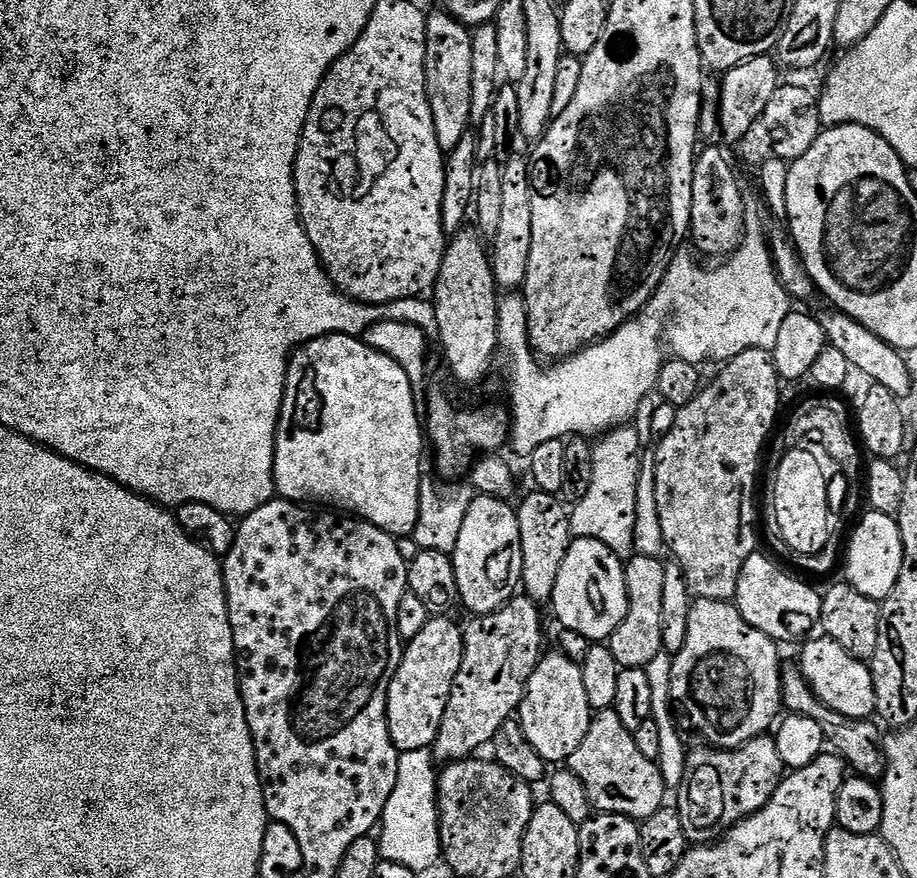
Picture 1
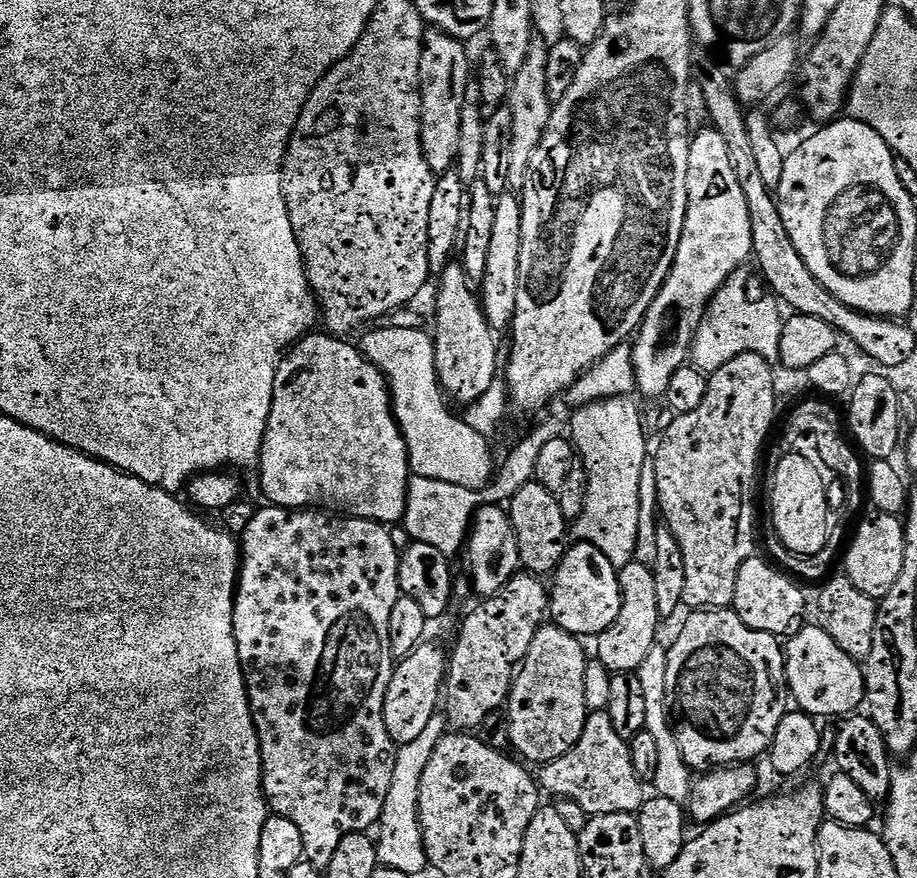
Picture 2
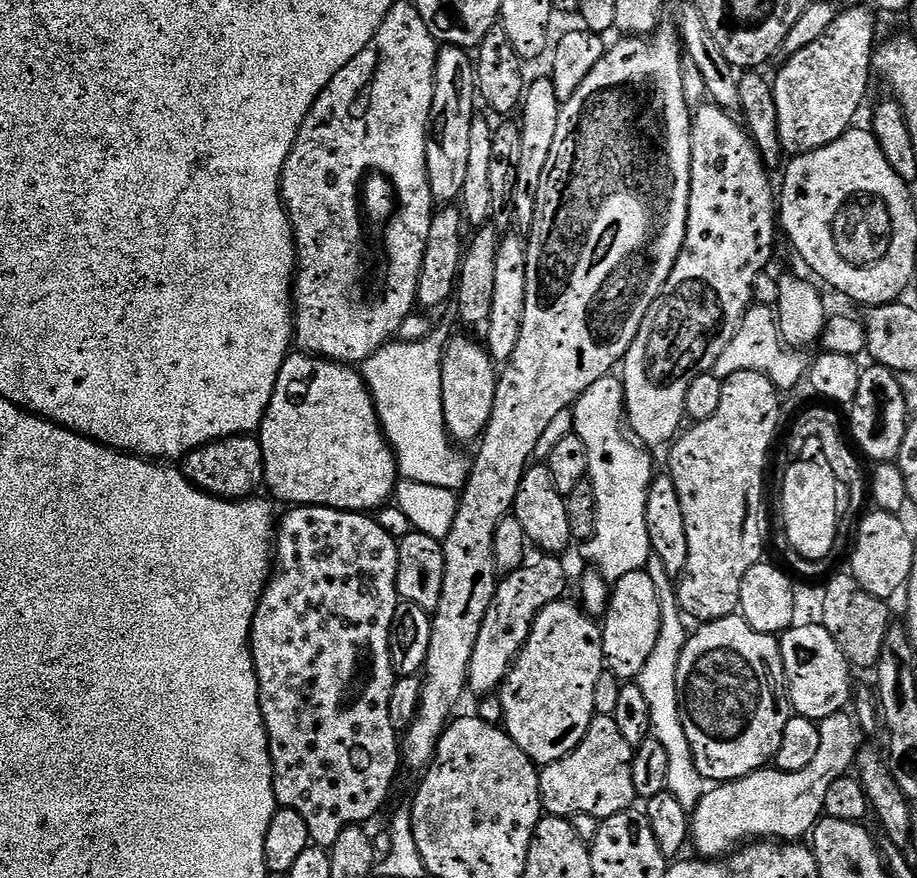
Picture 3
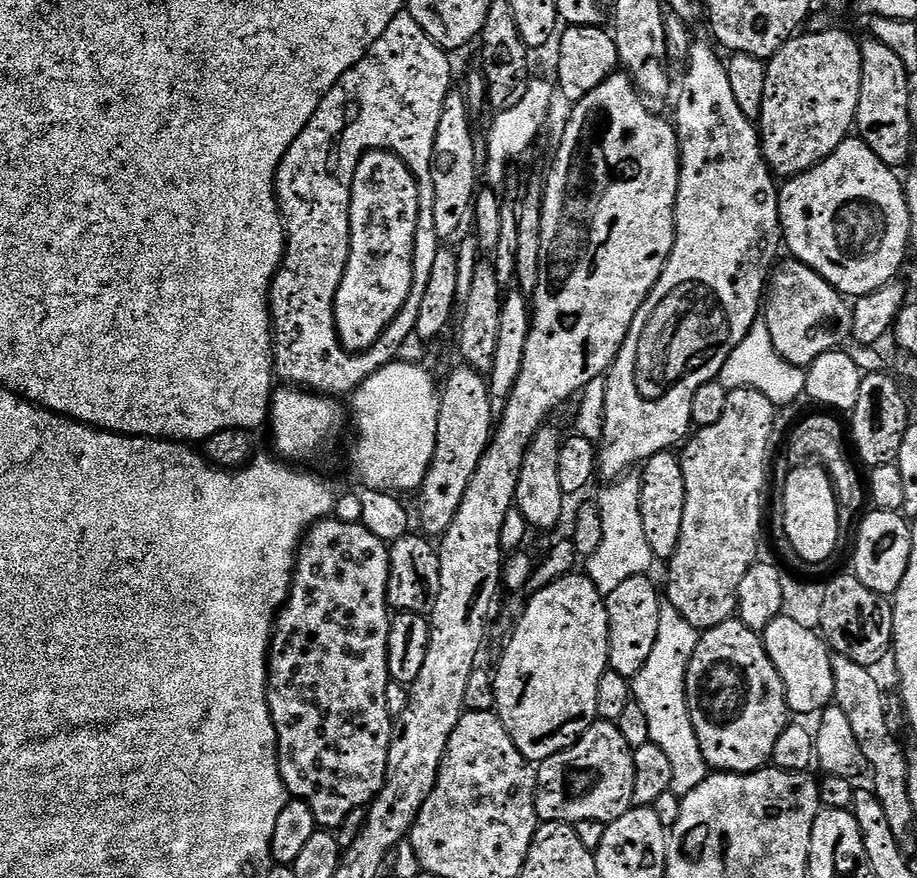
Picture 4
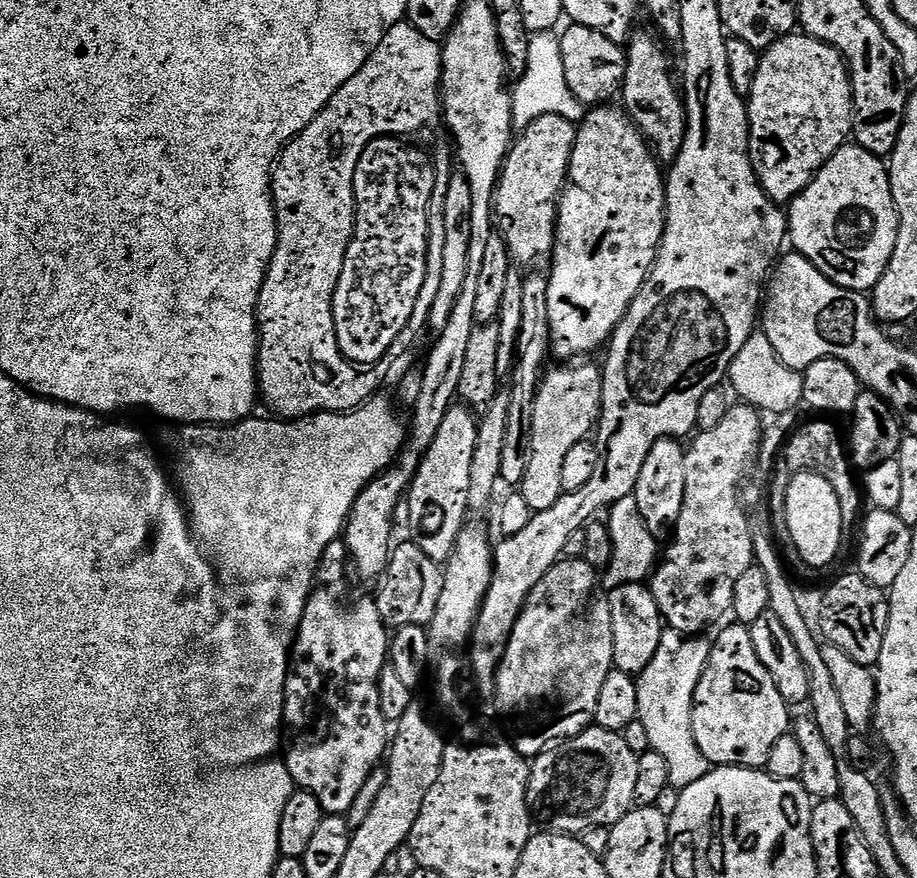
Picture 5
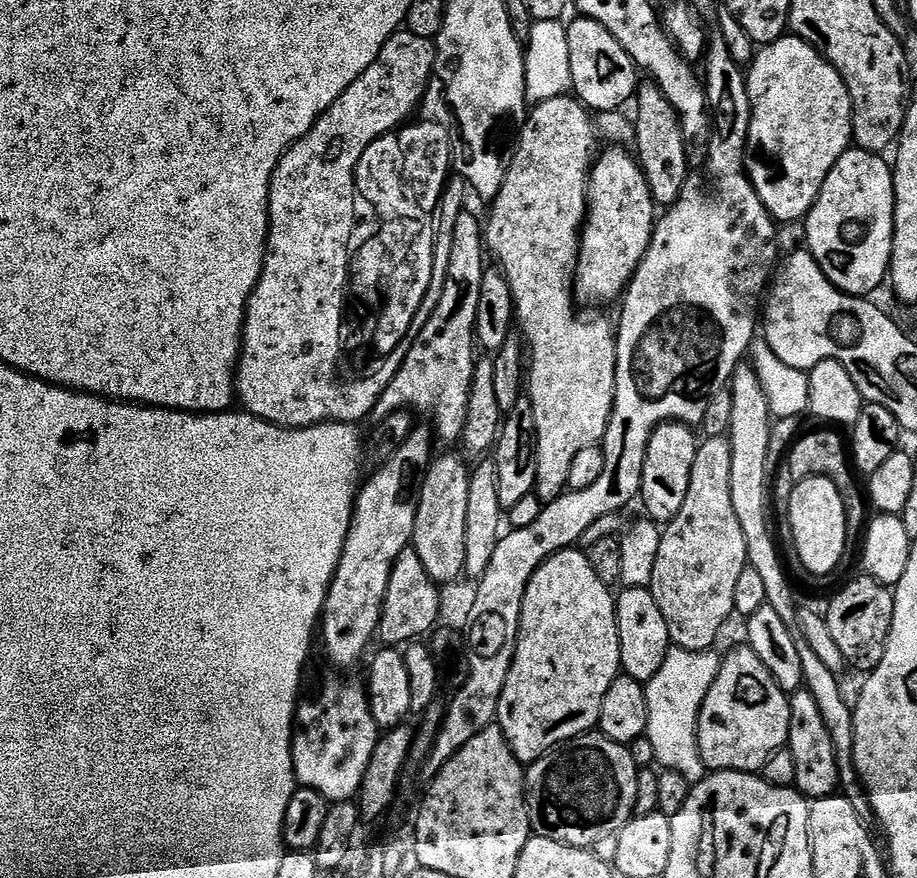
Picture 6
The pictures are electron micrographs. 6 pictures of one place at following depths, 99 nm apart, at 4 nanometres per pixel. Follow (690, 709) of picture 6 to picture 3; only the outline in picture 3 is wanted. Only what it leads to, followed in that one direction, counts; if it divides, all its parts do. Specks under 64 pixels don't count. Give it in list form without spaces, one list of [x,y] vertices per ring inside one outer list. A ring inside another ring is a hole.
[[[651,555],[646,567],[650,578],[654,578],[654,586],[658,590],[660,599],[660,629],[658,630],[658,643],[646,658],[646,666],[642,666],[638,683],[649,706],[649,722],[651,724],[651,735],[666,749],[670,761],[670,771],[666,774],[668,783],[667,791],[682,802],[686,809],[695,808],[698,801],[702,799],[706,791],[706,781],[702,774],[698,774],[696,763],[690,750],[690,742],[686,742],[686,730],[682,730],[682,718],[678,706],[678,690],[676,689],[676,675],[678,674],[678,658],[686,646],[690,635],[687,628],[686,617],[680,610],[680,604],[676,601],[677,585],[674,579],[666,572],[665,563],[655,555]]]

